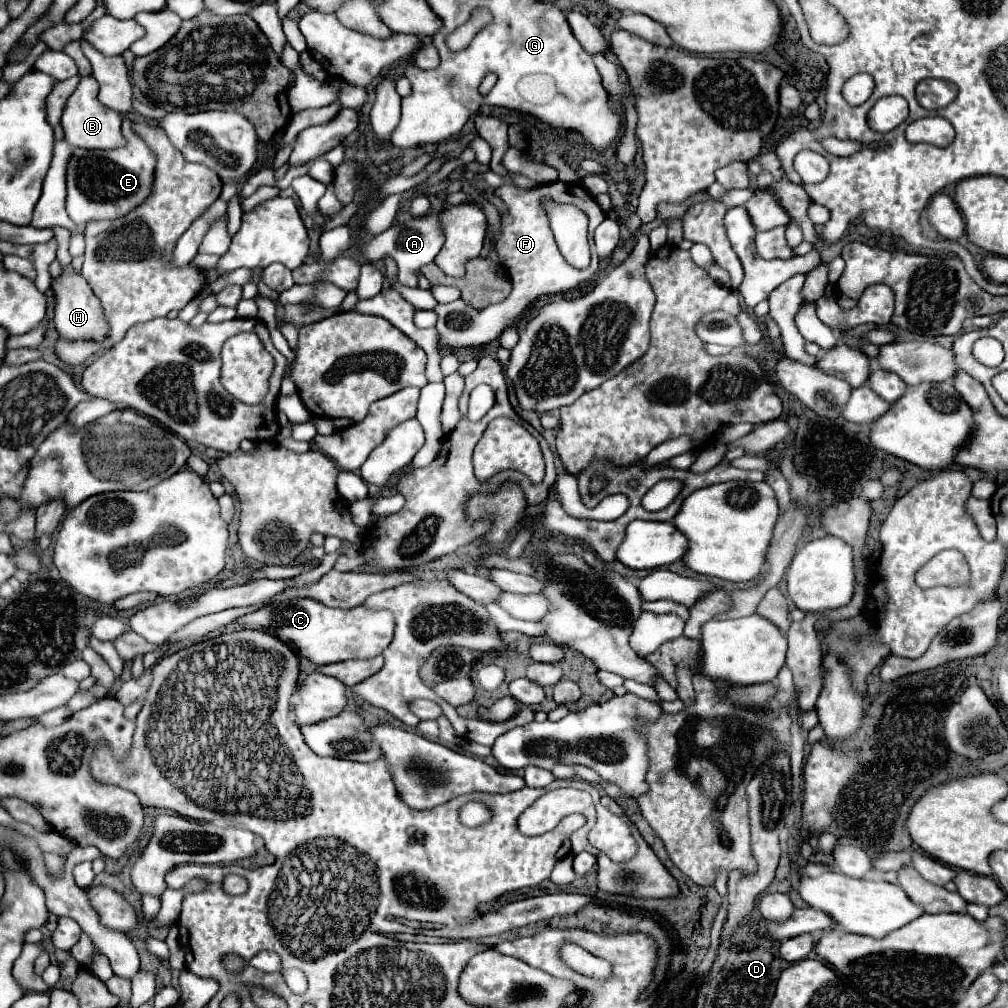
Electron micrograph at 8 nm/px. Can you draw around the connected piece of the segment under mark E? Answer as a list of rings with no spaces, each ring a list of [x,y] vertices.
[[[130,119],[124,121],[122,133],[126,137],[126,147],[114,151],[88,151],[74,149],[68,163],[68,197],[66,211],[76,225],[86,225],[88,221],[118,219],[128,211],[136,209],[152,193],[156,157],[144,139],[134,131]]]

